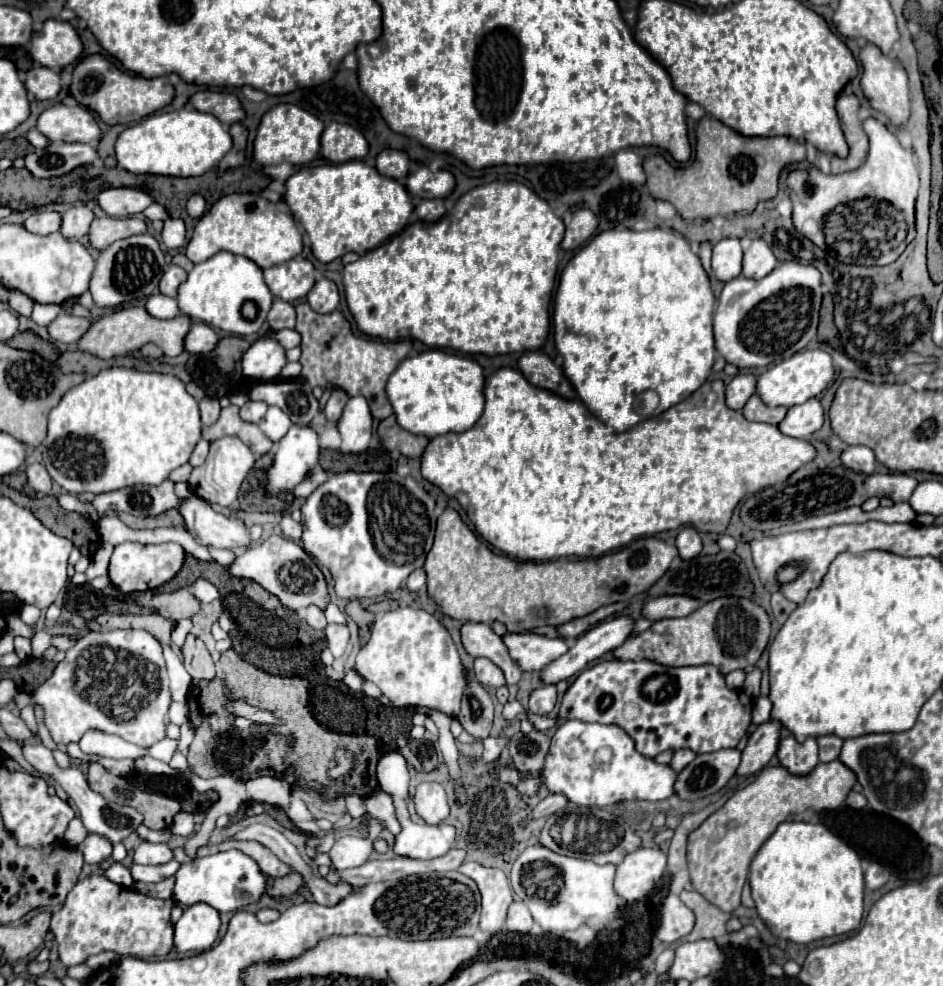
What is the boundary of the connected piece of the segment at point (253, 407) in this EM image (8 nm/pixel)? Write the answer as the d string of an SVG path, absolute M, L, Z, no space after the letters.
M247 401L243 407L241 407L241 419L243 421L249 421L249 423L259 423L261 417L265 415L267 411L267 403L261 403L261 401Z

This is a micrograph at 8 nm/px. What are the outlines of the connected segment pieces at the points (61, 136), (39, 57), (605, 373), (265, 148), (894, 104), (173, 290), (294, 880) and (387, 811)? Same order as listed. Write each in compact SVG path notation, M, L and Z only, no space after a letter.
M57 103L39 115L37 129L51 141L67 143L91 143L101 137L101 127L97 125L93 113L81 105L69 107Z
M49 19L41 31L33 33L31 57L43 67L61 69L79 59L83 51L77 31L67 21Z
M671 229L603 231L577 251L559 279L553 331L557 351L563 355L563 371L589 411L603 425L623 433L643 419L633 407L643 391L653 389L659 395L659 405L653 411L659 415L707 381L715 363L713 307L715 295L709 275L683 235Z
M289 103L275 105L261 119L261 125L257 129L257 137L253 143L253 157L263 165L279 165L279 163L305 165L319 155L323 129L325 129L323 121L309 111Z
M863 45L859 51L859 59L863 65L863 75L861 75L861 89L871 103L875 111L881 111L893 127L901 127L909 119L909 87L907 87L907 73L899 65L899 61L891 59L889 55L881 53L877 45Z
M171 265L171 267L165 271L165 275L161 277L161 283L159 283L161 293L167 295L167 297L177 297L177 289L179 289L179 285L181 285L185 279L187 279L185 269L181 269L181 267L177 267L177 265Z
M289 873L279 879L269 879L267 895L271 897L289 897L303 887L303 877L299 873Z
M375 793L373 797L369 797L369 799L365 801L365 805L367 805L367 821L379 819L379 821L385 825L385 829L389 829L389 831L395 833L395 835L401 831L401 825L399 825L397 819L395 819L393 801L391 801L389 795L385 795L385 793Z

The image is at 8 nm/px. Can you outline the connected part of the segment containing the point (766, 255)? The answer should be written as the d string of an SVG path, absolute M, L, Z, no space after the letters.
M751 239L747 243L745 255L743 255L743 277L751 279L761 279L767 273L771 273L777 265L777 259L771 251L771 247L763 239Z

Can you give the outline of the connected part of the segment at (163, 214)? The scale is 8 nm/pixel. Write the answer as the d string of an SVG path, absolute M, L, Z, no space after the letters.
M153 203L153 205L149 205L145 211L143 211L143 215L149 219L149 221L155 221L155 219L161 219L161 221L165 221L169 215L167 215L167 211L159 205L159 203Z

